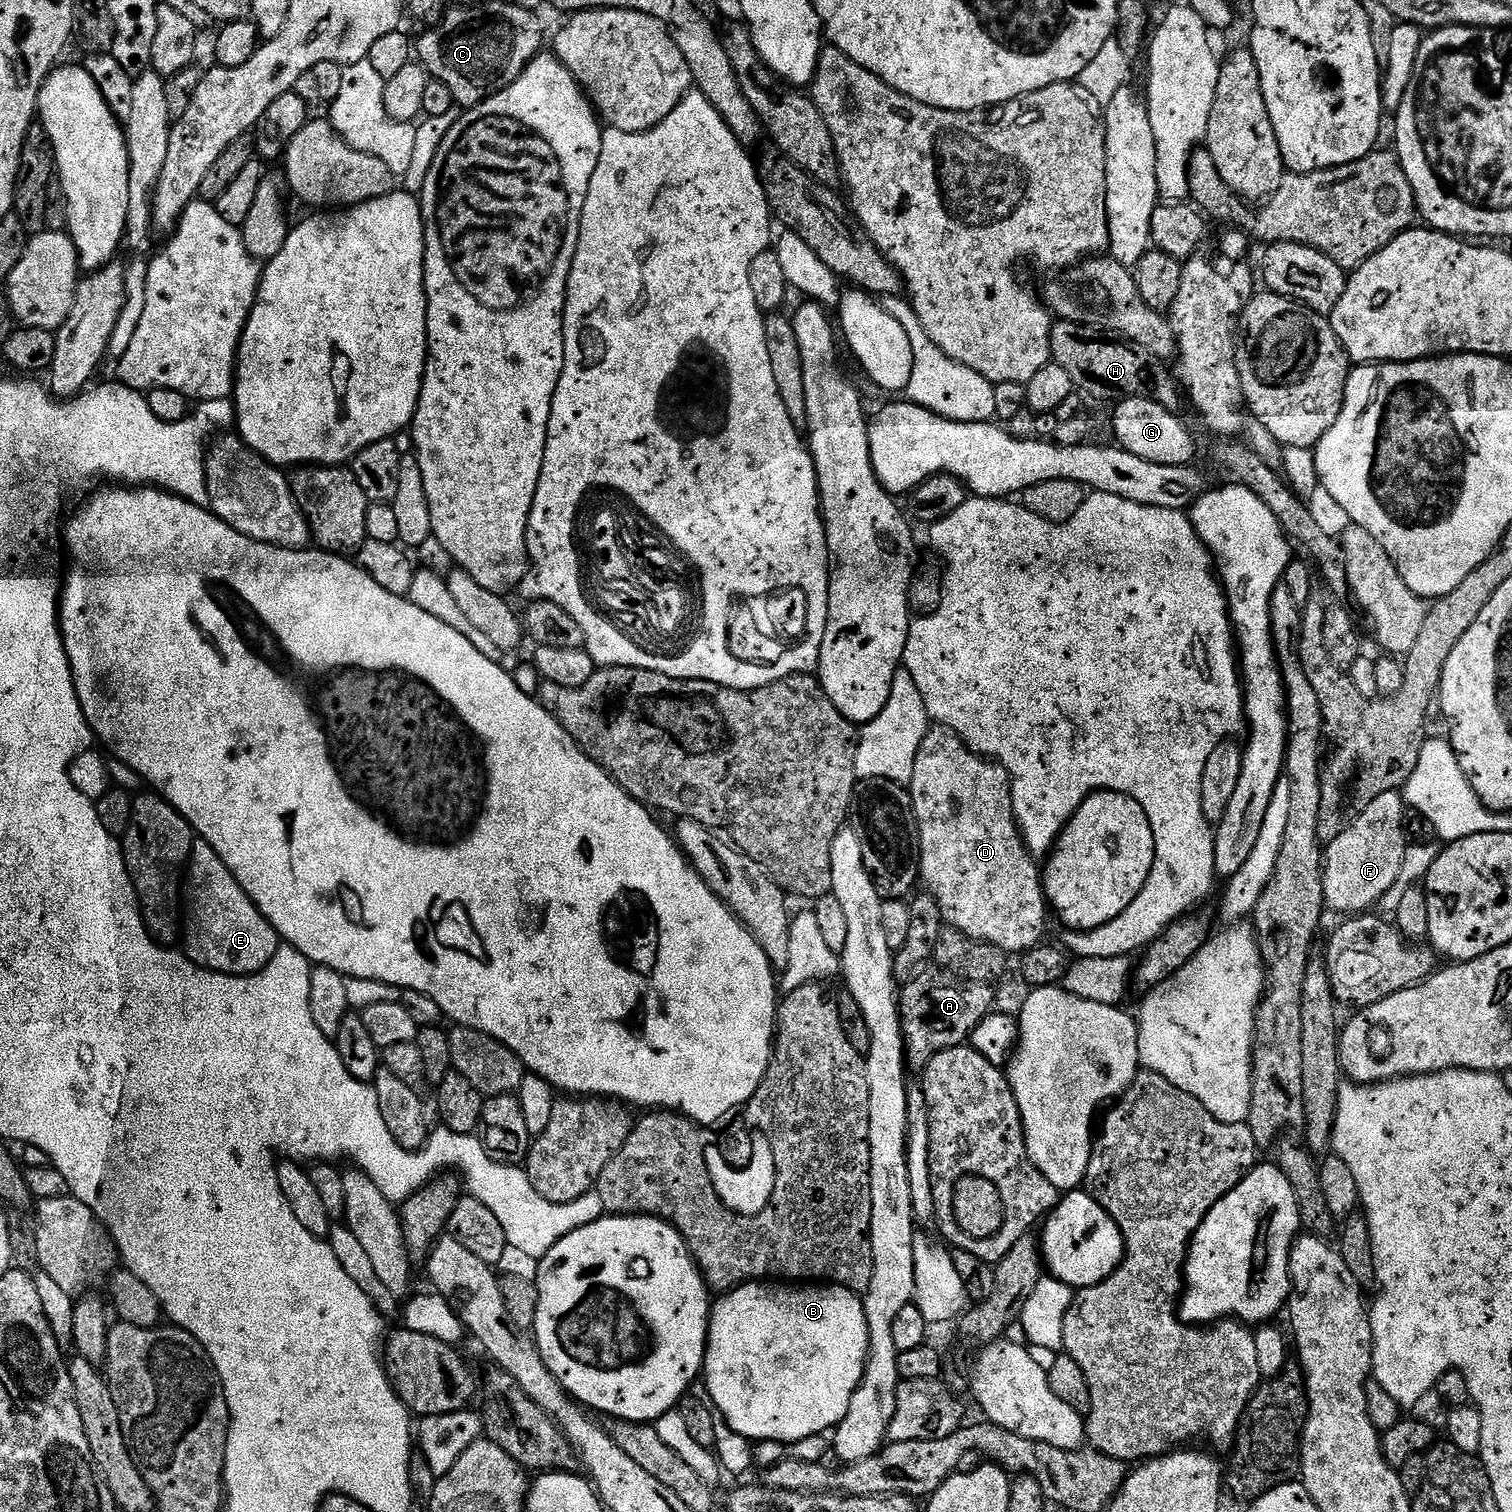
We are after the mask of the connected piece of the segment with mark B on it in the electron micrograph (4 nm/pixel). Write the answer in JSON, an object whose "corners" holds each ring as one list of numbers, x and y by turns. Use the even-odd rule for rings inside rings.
{"corners":[[753,1282,725,1292,717,1300,720,1301,717,1304,715,1301,711,1305,708,1317,708,1349,704,1355,702,1373,702,1380,708,1383,708,1396,712,1399,708,1400,711,1407,722,1410,728,1425,753,1442,776,1441,791,1446,812,1435,824,1434,835,1429,836,1425,842,1422,842,1418,846,1418,846,1410,850,1410,850,1398,854,1398,858,1386,864,1381,864,1363,868,1360,870,1334,866,1326,863,1299,849,1288,829,1286,824,1282,800,1282,795,1286,789,1286,784,1282]]}

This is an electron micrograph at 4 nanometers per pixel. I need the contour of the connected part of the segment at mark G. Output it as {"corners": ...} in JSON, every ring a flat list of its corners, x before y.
{"corners":[[1150,397,1121,400,1112,412,1112,432,1116,435,1115,443,1125,448,1130,454,1138,454,1138,458,1146,458,1146,462,1154,462,1158,466,1191,465,1196,456,1196,440,1188,433,1177,413,1166,410]]}

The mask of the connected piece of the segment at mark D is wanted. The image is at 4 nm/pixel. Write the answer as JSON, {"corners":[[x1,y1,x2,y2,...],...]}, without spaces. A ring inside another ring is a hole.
{"corners":[[943,726,929,727,923,742,918,746,918,754,914,759,914,772,910,785,912,794,912,809,916,815,916,821,920,823,920,880,925,884,927,895,933,896,942,910,942,918,945,925,956,928,962,934,966,934,975,940,981,940,987,944,998,946,1002,951,1009,954,1023,954,1045,939,1044,923,1050,920,1050,905,1044,894,1044,881,1041,869,1034,859,1024,840,1020,837,1020,828,1014,818,1014,806,1012,805,1012,778,1006,769,999,764,979,756,968,748,958,734]]}

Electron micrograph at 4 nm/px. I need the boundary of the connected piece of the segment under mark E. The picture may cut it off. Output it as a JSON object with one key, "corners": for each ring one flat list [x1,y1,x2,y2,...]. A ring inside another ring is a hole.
{"corners":[[193,839,186,865,186,927,182,932,182,948,188,959,212,972,249,976,262,970,281,947,280,935,254,906,234,874,226,870,226,862,205,840]]}

